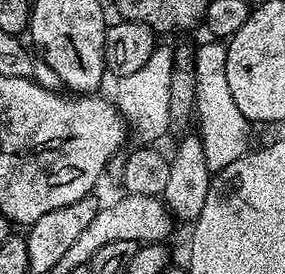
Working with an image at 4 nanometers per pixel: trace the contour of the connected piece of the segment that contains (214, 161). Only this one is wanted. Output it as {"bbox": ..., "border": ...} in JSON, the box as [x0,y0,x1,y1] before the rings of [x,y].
{"bbox":[196,42,250,174],"border":[[[208,42],[200,48],[196,56],[196,116],[200,119],[198,135],[204,146],[206,166],[214,174],[222,171],[230,162],[238,162],[250,151],[248,144],[249,120],[244,117],[242,110],[234,106],[234,98],[230,94],[230,86],[226,86],[227,47],[220,42]]]}

